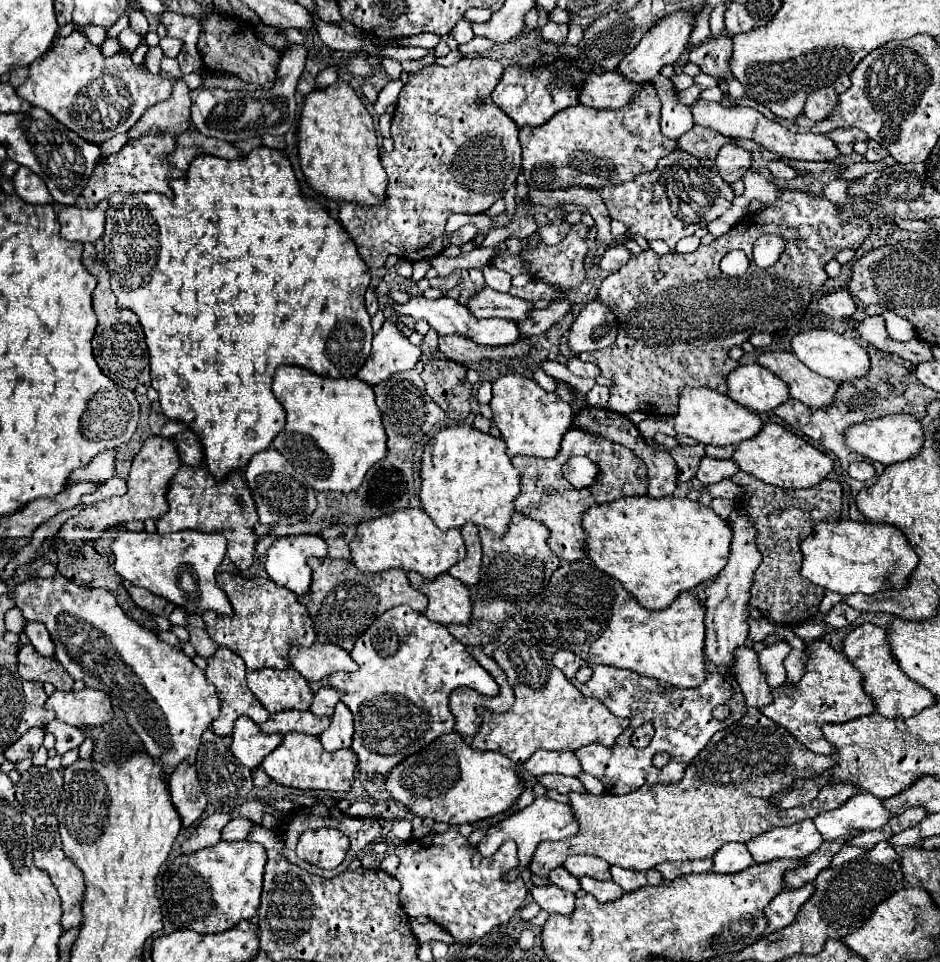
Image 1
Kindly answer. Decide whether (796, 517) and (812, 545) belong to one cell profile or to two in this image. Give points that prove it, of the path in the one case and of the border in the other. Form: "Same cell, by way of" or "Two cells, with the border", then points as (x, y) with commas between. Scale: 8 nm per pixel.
Two cells, with the border (815, 585), (801, 576), (803, 555), (800, 551), (800, 543), (807, 536), (811, 535), (815, 524), (819, 522), (832, 522), (839, 519)

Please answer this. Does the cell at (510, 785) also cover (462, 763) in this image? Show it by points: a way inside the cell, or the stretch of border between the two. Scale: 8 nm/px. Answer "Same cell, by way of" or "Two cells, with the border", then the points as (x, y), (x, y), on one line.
Same cell, by way of (500, 785)

